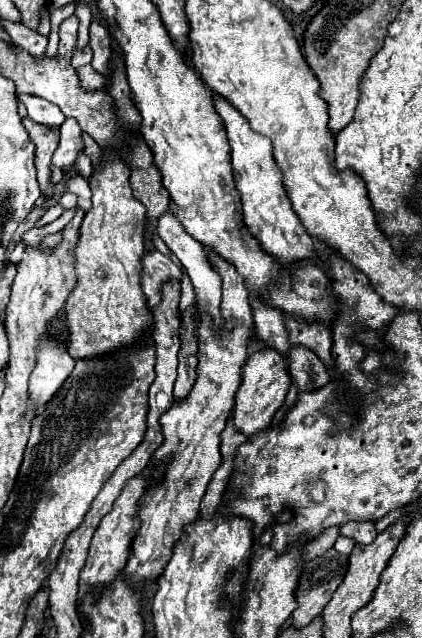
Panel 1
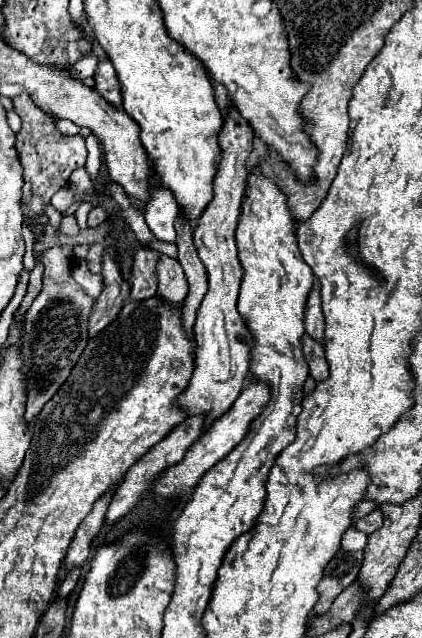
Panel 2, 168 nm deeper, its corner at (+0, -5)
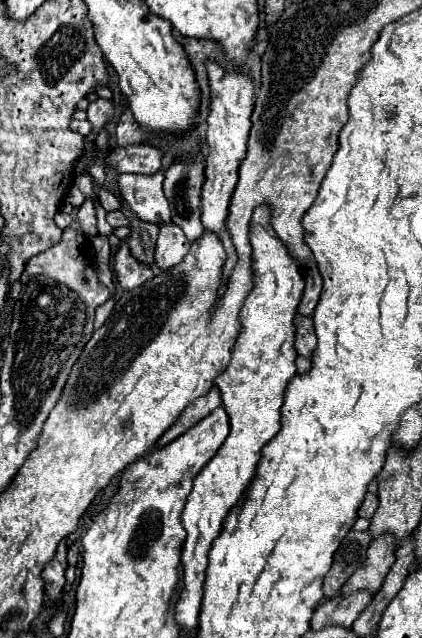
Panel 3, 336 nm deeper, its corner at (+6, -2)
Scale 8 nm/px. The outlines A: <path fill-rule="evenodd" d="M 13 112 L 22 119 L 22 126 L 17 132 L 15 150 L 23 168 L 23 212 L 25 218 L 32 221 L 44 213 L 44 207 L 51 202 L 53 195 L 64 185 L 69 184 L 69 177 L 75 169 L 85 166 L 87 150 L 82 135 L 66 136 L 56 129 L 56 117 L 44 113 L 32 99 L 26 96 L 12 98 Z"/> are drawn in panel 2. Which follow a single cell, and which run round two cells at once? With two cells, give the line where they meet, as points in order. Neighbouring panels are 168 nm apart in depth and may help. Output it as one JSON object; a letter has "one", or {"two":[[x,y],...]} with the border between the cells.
{"A":"one"}

